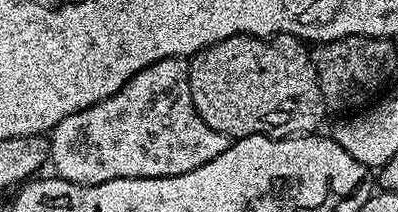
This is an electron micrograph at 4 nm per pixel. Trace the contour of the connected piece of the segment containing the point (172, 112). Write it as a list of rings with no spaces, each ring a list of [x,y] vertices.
[[[166,58],[160,62],[154,62],[149,68],[145,68],[141,72],[137,72],[113,96],[109,96],[81,112],[73,112],[73,116],[65,116],[65,120],[61,120],[51,129],[49,132],[50,138],[51,166],[55,169],[52,171],[58,177],[69,180],[78,186],[96,186],[97,184],[105,184],[109,180],[121,180],[122,178],[168,178],[169,176],[181,176],[185,172],[193,172],[193,168],[201,168],[201,164],[209,164],[209,160],[213,160],[221,152],[228,150],[232,144],[232,139],[226,138],[225,135],[213,128],[209,128],[209,124],[205,124],[205,120],[201,120],[201,116],[193,104],[193,96],[189,92],[189,62],[186,58]]]

